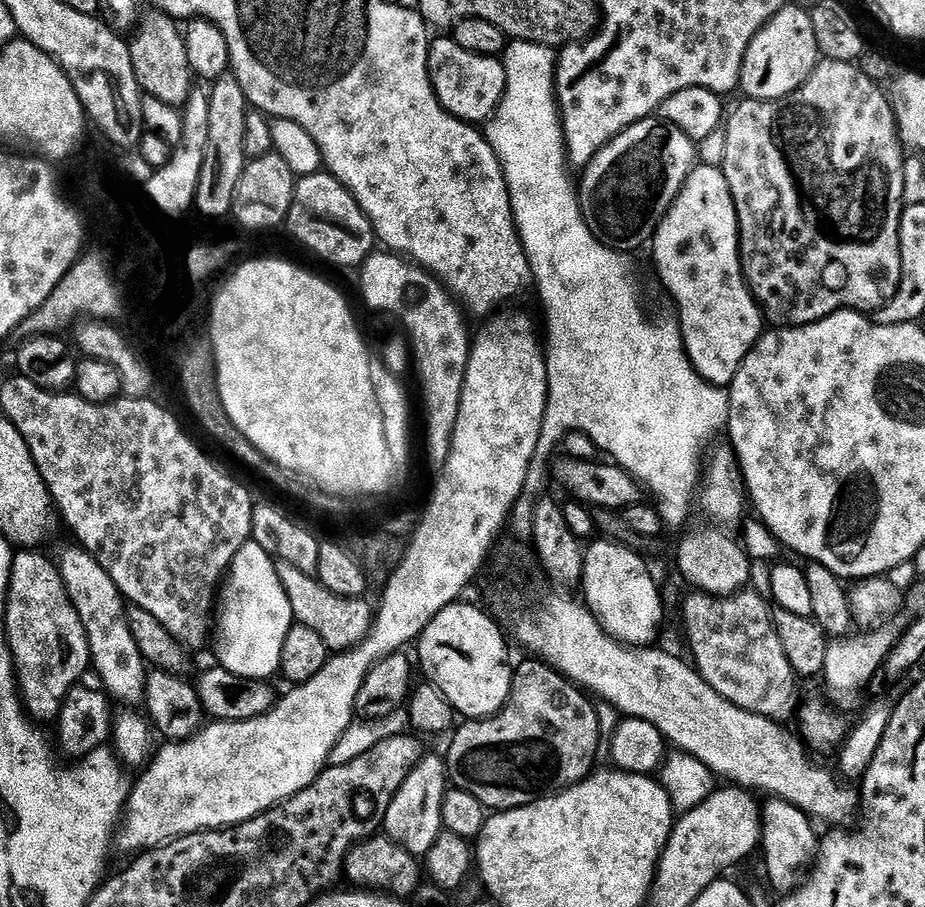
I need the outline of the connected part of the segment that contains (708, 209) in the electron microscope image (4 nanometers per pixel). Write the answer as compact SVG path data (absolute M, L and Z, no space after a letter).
M701 163L693 168L686 178L684 189L678 194L672 207L660 220L650 241L652 260L656 263L656 272L664 283L664 288L676 299L676 308L680 311L678 327L688 352L688 361L707 384L727 389L732 383L738 366L750 354L766 331L766 317L761 305L757 304L748 281L744 279L744 266L740 254L740 223L723 171L719 167Z

